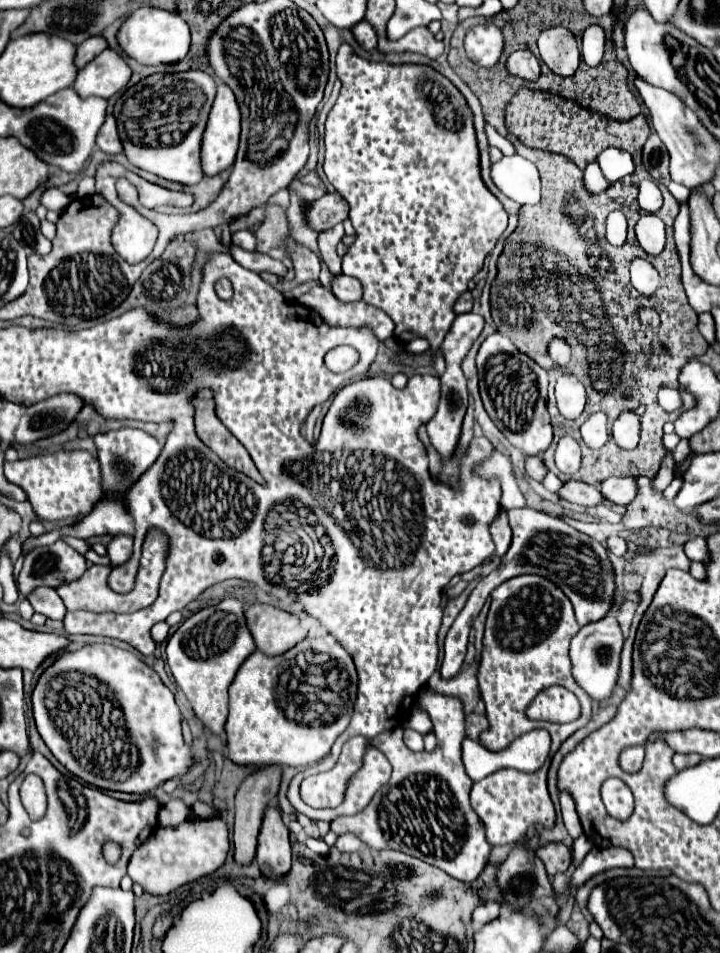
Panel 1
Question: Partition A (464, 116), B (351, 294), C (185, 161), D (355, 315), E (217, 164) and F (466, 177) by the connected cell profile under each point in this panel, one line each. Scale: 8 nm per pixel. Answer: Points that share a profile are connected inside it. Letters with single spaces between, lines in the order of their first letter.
A F
B
C
D
E

